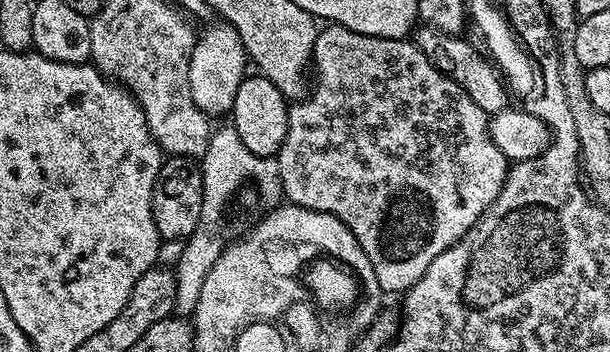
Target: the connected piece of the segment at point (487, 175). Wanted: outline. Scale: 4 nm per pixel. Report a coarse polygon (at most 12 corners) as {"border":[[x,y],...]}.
{"border":[[318,32],[284,200],[386,294],[495,203],[490,114],[409,39]]}

